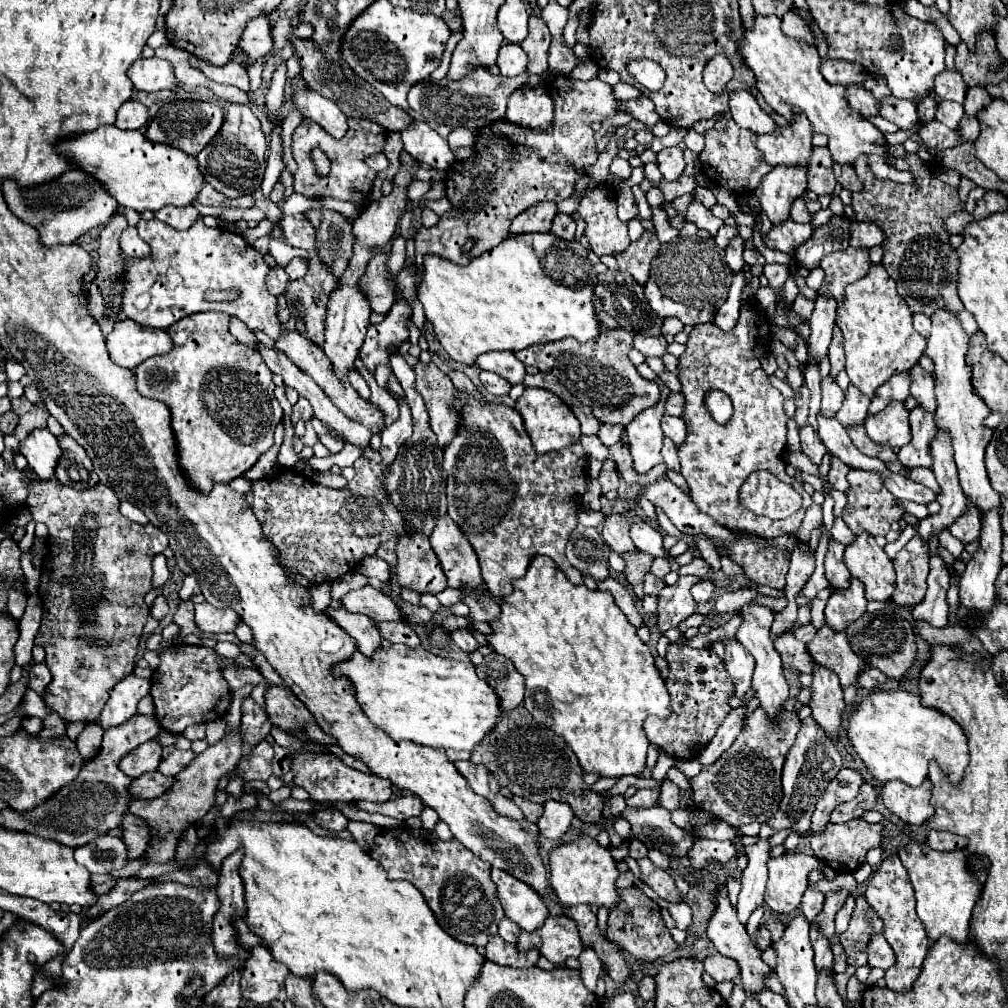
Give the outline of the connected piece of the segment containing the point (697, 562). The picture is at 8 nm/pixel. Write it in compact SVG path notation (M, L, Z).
M695 558L691 564L679 568L679 576L683 574L693 574L697 578L705 578L705 574L709 572L709 564L703 560L703 558Z

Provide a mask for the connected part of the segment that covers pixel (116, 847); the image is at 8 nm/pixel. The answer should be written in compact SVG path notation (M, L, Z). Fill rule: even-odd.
M97 836L91 844L75 848L75 860L91 874L109 874L127 864L127 850L121 838Z

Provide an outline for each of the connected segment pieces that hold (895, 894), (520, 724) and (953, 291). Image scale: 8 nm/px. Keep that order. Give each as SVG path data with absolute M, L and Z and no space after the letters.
M897 854L887 856L881 862L881 866L873 874L873 878L867 882L865 898L867 898L869 906L883 920L883 924L885 924L883 934L885 934L887 942L891 944L891 948L895 950L895 956L897 956L895 966L885 972L887 988L893 990L893 992L905 994L905 992L909 992L913 988L913 982L921 974L921 964L923 964L923 960L925 960L925 956L929 952L929 938L927 938L925 926L921 924L921 920L915 914L915 892L913 892L913 886L909 882L909 874L903 868Z
M517 706L497 718L493 730L473 748L471 762L483 764L513 796L545 804L549 800L567 802L581 822L599 824L603 814L603 796L591 792L583 782L583 768L567 742L545 724L537 724L531 714Z
M907 152L903 158L889 156L887 160L897 170L907 170L913 174L913 184L897 184L889 180L879 180L869 170L867 154L861 154L853 168L863 184L863 190L853 194L853 210L857 220L871 222L879 226L885 234L881 244L883 264L889 276L897 282L897 290L905 298L911 312L921 312L931 316L933 310L945 308L957 314L963 304L957 294L957 252L949 246L949 234L945 232L945 218L953 212L963 210L963 202L955 188L941 182L933 172L931 162L923 162L919 154Z

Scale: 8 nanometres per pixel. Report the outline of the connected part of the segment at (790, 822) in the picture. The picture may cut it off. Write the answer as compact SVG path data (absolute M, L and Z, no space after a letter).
M807 718L801 722L801 730L795 738L795 744L787 752L785 766L783 766L783 800L779 804L779 810L769 820L769 826L779 830L797 830L807 832L811 826L811 814L815 810L817 798L825 792L825 786L837 776L841 770L841 756L829 736L823 732L823 728L815 722L815 718Z

